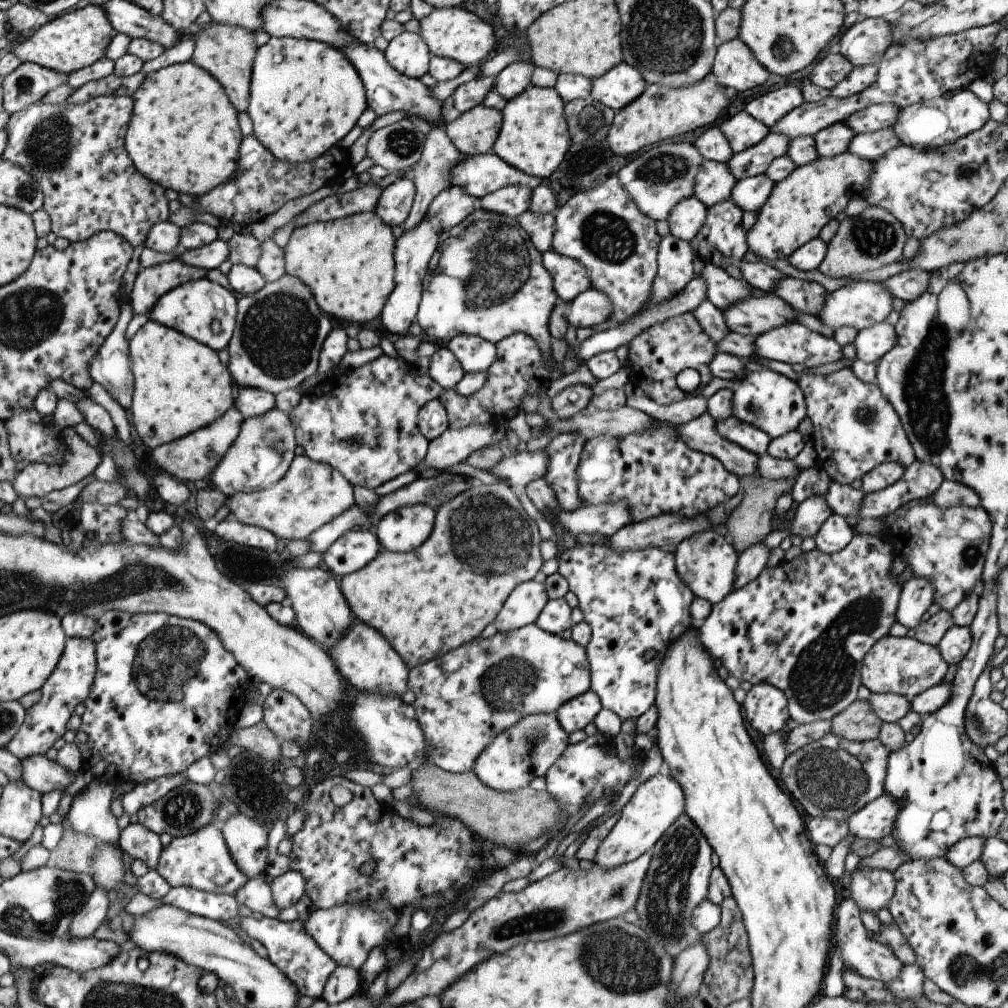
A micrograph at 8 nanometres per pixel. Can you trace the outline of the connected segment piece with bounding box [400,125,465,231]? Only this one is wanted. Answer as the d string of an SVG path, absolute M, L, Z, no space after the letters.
M430 125L430 130L424 136L422 144L422 151L419 160L409 168L408 177L414 184L414 199L412 200L411 208L409 209L407 218L403 224L400 225L401 229L410 229L415 226L420 218L426 212L429 203L441 192L443 189L451 186L450 184L450 170L460 161L464 159L464 154L460 153L449 140L445 131L441 127Z

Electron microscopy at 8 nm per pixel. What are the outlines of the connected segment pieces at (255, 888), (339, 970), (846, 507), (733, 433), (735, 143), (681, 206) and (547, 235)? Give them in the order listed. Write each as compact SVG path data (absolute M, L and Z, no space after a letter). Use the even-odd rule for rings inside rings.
M261 876L247 880L233 894L236 903L252 912L261 912L263 917L275 919L279 909L274 906L269 885L263 881Z
M336 966L325 981L321 998L328 1005L339 1004L358 992L359 979L359 970L350 966Z
M830 481L824 497L833 513L841 515L852 523L860 519L860 506L864 497L861 488L854 489L851 485Z
M733 416L724 421L716 422L716 429L723 438L729 442L734 442L737 446L756 456L766 452L767 445L771 440L762 430L746 422L741 422Z
M744 110L728 116L718 129L727 139L733 153L740 153L754 147L770 132L764 124L749 116Z
M694 195L677 202L666 218L670 233L689 244L700 232L706 219L706 206Z
M527 210L523 214L520 214L515 220L517 220L518 226L524 230L531 244L535 247L535 250L544 253L550 249L554 231L553 214L545 213L536 215Z

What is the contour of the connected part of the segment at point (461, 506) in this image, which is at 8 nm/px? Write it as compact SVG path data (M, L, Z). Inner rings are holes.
M474 480L471 488L447 499L441 506L435 509L434 513L432 531L425 539L425 542L420 544L415 550L410 550L406 553L392 553L385 549L380 549L375 555L375 558L365 564L363 568L339 578L340 591L355 620L376 630L386 640L386 643L399 655L399 658L401 658L408 668L408 672L413 667L423 664L430 658L443 656L446 652L457 648L460 644L479 637L481 630L487 624L491 624L494 621L495 615L498 613L503 602L505 602L507 596L509 596L509 593L518 584L532 579L542 565L541 555L539 555L539 542L541 542L541 539L539 538L539 533L537 533L537 526L525 513L523 507L521 507L521 503L519 503L517 497L511 492L509 486L503 483L483 485L478 480Z

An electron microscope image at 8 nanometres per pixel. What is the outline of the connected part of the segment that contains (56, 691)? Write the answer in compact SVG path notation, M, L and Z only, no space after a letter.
M66 637L64 649L57 666L41 685L39 700L24 711L24 719L15 736L4 746L15 758L21 760L31 755L43 755L57 738L65 732L65 722L79 702L87 698L95 674L95 645L89 639Z

